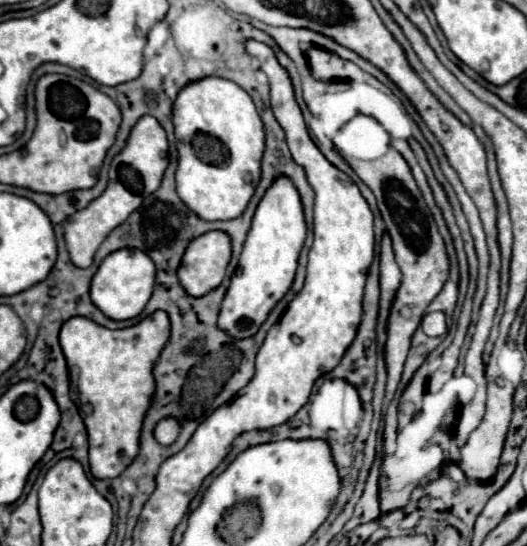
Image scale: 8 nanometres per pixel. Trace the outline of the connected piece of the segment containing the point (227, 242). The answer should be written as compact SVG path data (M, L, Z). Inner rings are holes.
M207 231L193 239L177 269L179 283L193 297L217 289L231 259L231 239L225 231Z

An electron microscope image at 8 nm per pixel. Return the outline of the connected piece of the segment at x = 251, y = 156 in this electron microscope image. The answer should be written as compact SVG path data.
M203 77L187 83L173 103L179 165L177 195L205 221L235 219L245 211L259 175L265 131L251 97L233 81Z

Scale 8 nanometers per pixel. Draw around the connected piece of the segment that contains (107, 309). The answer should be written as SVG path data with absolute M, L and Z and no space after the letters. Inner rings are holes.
M121 249L113 251L103 259L91 283L91 299L107 317L115 321L133 319L149 303L153 295L153 285L155 285L155 263L149 259L149 255L137 249Z

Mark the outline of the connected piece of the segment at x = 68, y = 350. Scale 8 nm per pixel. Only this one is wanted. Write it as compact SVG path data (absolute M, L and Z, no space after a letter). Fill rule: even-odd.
M155 311L153 315L145 317L141 323L127 327L127 329L117 329L117 331L101 327L87 317L71 317L63 323L59 331L59 343L67 359L67 367L71 371L77 369L77 375L71 375L71 397L75 399L79 407L79 415L83 417L87 425L89 461L91 461L93 477L97 479L119 477L137 457L143 421L149 411L151 399L155 395L153 367L165 343L169 341L169 333L171 333L171 325L169 325L169 317L165 315L165 311Z

